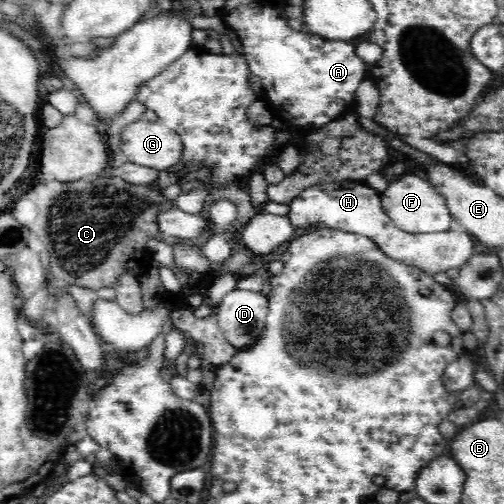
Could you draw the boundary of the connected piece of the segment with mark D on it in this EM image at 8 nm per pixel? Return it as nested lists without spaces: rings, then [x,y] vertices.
[[[235,288],[218,306],[218,326],[230,344],[249,347],[262,336],[268,311],[269,299],[262,292]]]

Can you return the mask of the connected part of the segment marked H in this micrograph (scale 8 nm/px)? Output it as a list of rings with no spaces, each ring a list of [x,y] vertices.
[[[344,179],[317,184],[302,189],[301,193],[289,202],[289,206],[287,217],[295,229],[314,226],[362,234],[370,237],[388,257],[418,267],[432,276],[437,272],[464,266],[474,254],[474,240],[468,232],[450,229],[448,232],[410,234],[400,230],[382,209],[381,195],[365,181]]]

